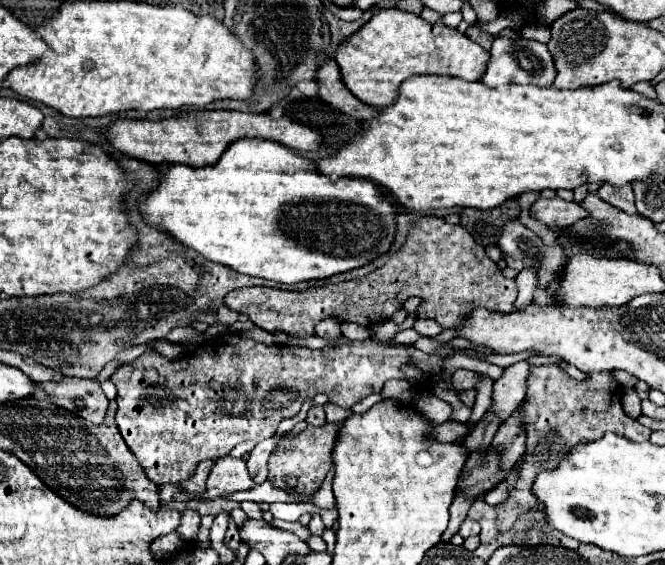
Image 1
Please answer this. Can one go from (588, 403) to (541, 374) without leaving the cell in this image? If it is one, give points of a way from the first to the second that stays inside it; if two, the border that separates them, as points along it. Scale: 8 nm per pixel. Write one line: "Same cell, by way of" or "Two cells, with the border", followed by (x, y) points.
Same cell, by way of (552, 370)

